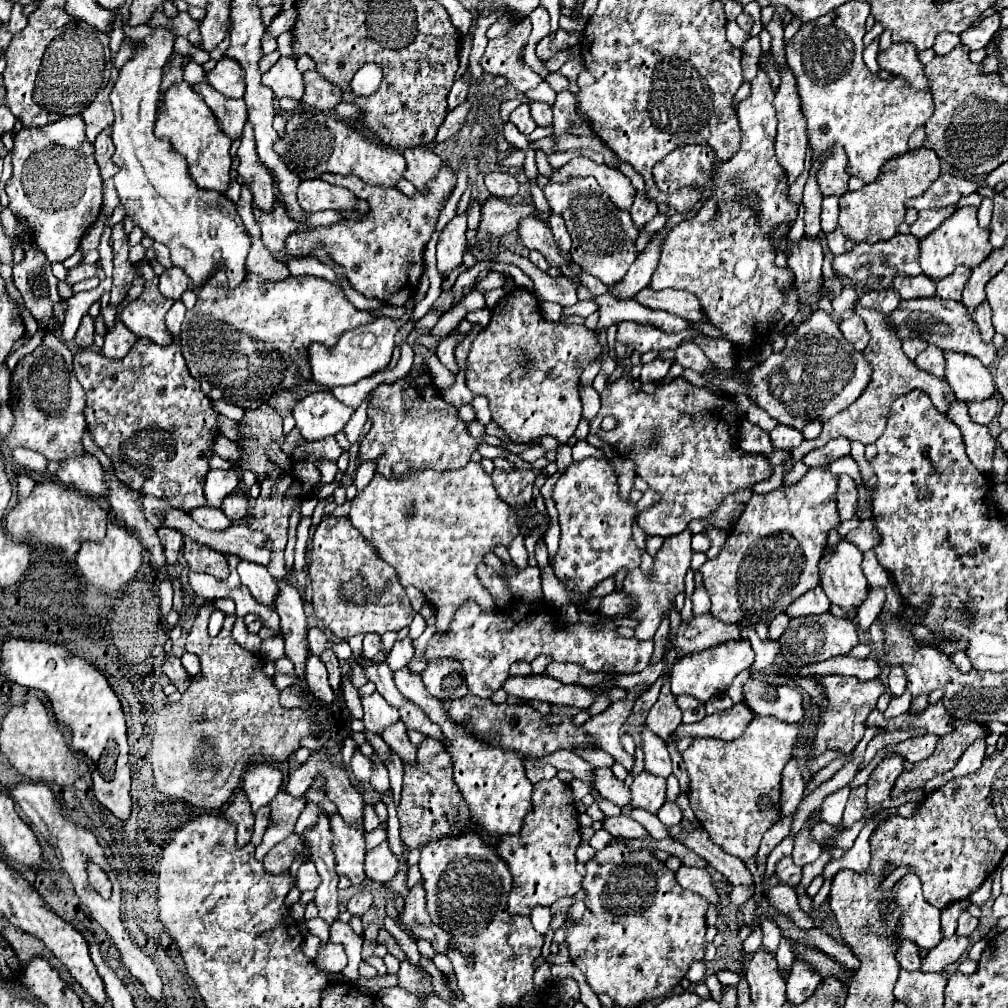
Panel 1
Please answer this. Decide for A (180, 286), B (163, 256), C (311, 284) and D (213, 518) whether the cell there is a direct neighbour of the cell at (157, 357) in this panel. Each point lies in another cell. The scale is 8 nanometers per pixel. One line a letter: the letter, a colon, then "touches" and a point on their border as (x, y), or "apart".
A: apart
B: apart
C: touches (189, 372)
D: touches (196, 507)

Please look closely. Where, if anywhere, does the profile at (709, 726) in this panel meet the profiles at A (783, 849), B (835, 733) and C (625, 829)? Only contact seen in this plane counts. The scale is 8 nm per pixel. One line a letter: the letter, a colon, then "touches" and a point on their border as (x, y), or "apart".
A: apart
B: apart
C: apart

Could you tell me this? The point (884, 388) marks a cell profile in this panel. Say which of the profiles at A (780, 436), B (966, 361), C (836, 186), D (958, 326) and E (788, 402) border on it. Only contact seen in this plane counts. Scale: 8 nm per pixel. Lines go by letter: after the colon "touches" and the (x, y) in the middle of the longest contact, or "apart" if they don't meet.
A: touches (797, 446)
B: touches (950, 388)
C: apart
D: touches (893, 328)
E: touches (863, 390)

